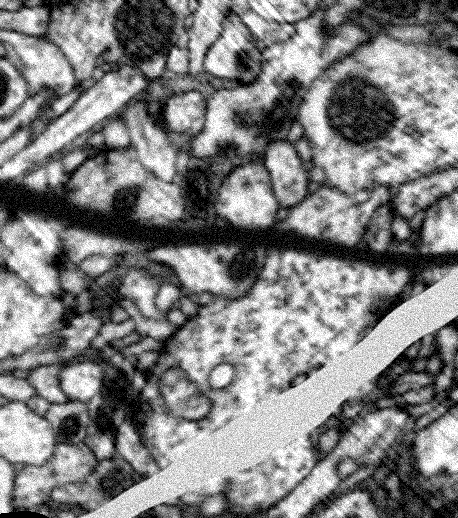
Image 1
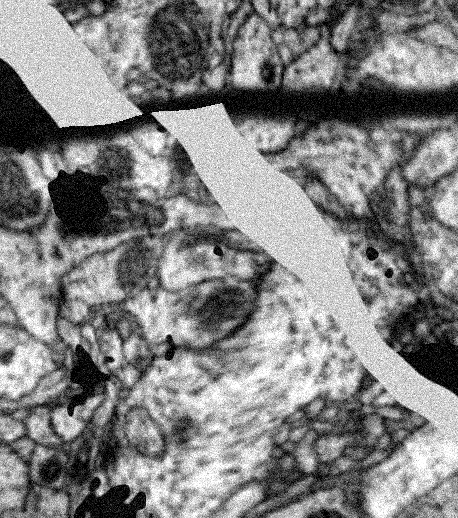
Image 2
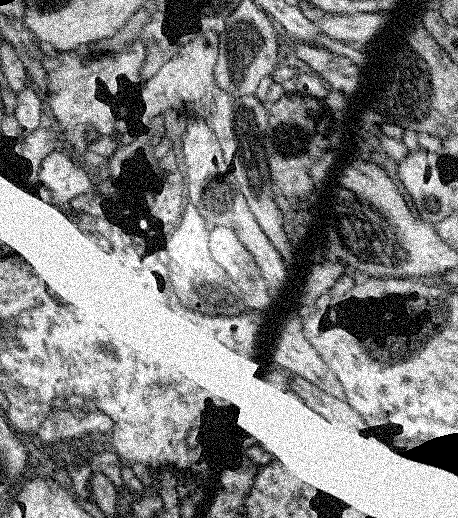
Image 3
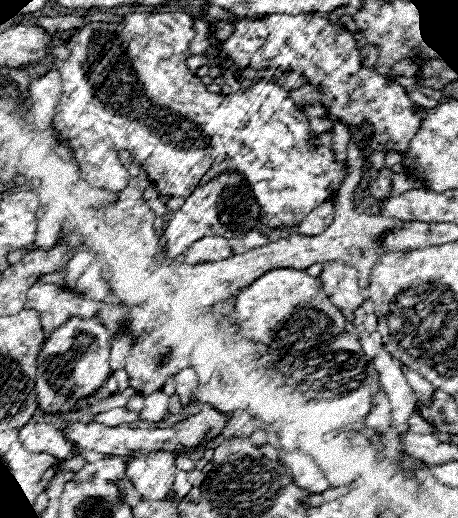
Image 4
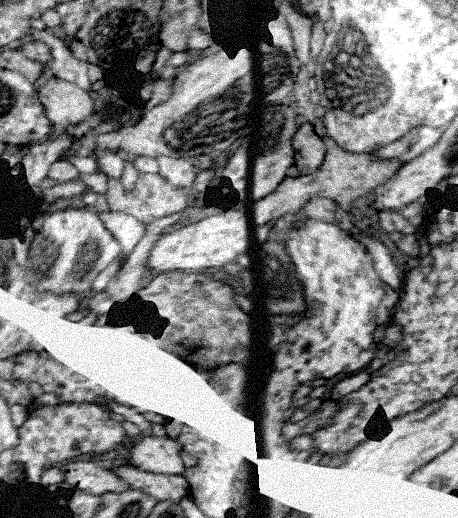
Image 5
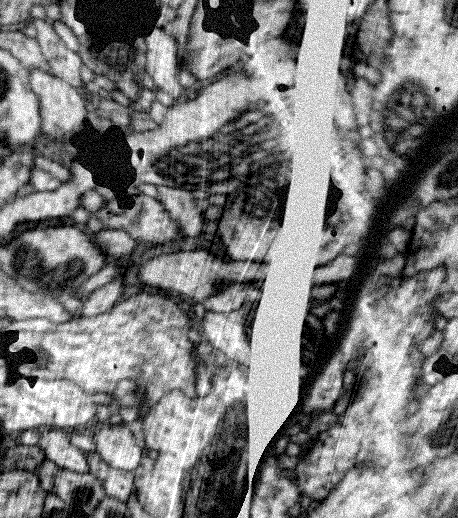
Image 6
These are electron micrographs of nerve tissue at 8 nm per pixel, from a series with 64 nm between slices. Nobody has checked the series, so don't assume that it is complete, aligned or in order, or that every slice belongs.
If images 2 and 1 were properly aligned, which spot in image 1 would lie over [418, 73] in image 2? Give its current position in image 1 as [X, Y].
[405, 71]

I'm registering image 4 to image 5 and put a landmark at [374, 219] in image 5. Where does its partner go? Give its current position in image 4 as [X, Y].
[360, 193]

